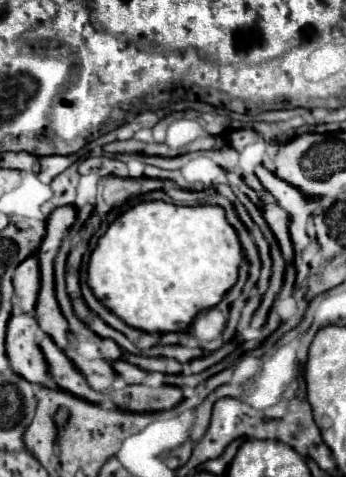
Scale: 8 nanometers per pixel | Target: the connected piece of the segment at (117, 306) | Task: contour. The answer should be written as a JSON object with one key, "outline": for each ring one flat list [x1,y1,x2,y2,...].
{"outline":[[140,202,116,218,100,236,88,262,88,286,94,296,128,326,144,332,188,330,200,310,214,308,236,284,242,248,220,206,174,206,168,202]]}

